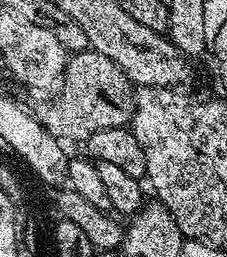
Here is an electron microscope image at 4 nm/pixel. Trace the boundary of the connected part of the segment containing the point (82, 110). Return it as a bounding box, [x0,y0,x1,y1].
[41,51,133,142]

